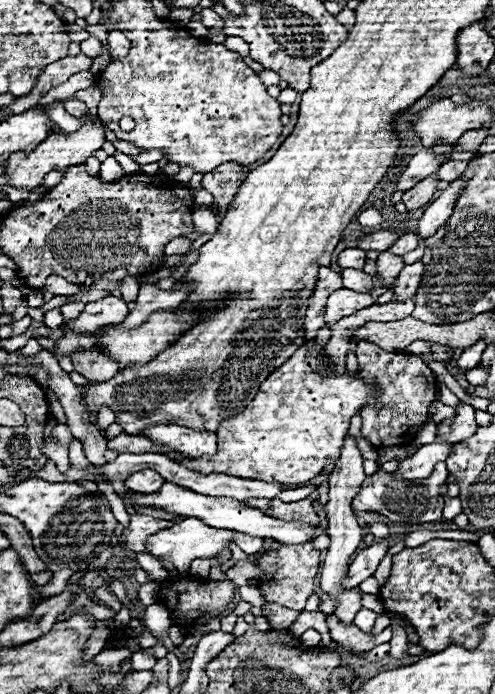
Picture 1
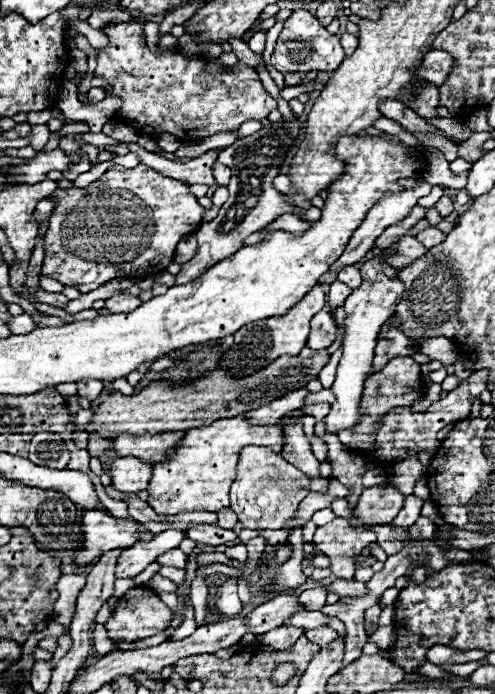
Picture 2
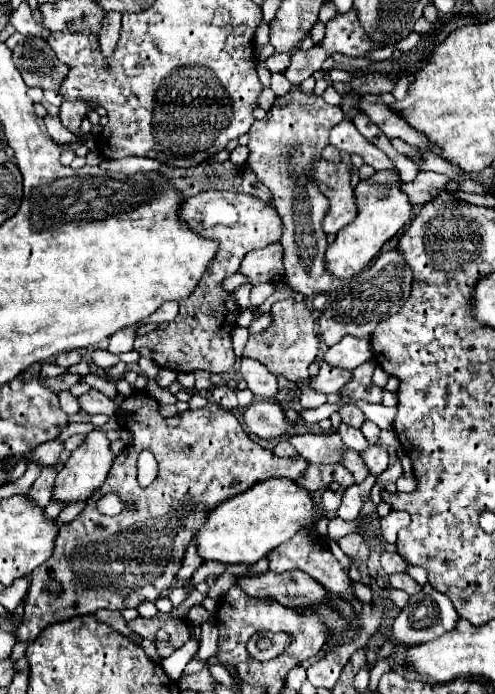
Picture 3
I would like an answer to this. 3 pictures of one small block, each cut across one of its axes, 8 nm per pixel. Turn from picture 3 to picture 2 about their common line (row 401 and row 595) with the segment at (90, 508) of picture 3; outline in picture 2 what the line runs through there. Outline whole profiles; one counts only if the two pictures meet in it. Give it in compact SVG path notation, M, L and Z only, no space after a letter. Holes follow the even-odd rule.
M136 586L126 592L126 602L118 602L116 612L106 622L106 630L112 640L136 642L130 638L148 638L168 628L172 610L150 588Z

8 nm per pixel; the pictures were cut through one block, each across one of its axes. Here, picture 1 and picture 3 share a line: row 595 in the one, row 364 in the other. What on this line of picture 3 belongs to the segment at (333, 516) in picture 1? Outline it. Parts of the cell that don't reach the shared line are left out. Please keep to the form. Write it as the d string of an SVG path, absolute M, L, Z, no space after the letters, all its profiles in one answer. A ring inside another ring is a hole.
M344 336L338 344L328 348L328 352L324 354L326 364L334 364L346 370L354 370L356 366L364 364L370 358L372 358L370 340L362 340L354 336Z

